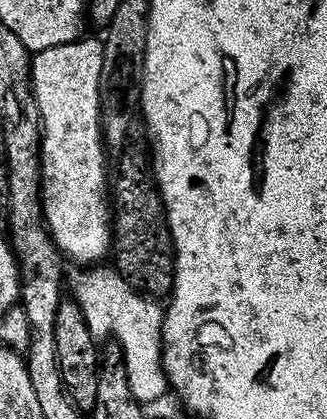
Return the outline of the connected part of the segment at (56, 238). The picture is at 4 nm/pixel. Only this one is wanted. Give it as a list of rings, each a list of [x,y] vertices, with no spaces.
[[[82,37],[75,42],[59,44],[46,50],[38,50],[32,55],[32,91],[38,102],[39,116],[41,117],[41,140],[40,140],[40,164],[41,164],[41,206],[44,214],[44,224],[53,238],[54,245],[66,259],[74,258],[77,264],[97,264],[101,258],[111,250],[111,202],[107,197],[107,178],[105,182],[105,158],[107,151],[105,143],[101,140],[101,109],[99,108],[99,72],[103,68],[103,48],[100,41],[95,37]]]

